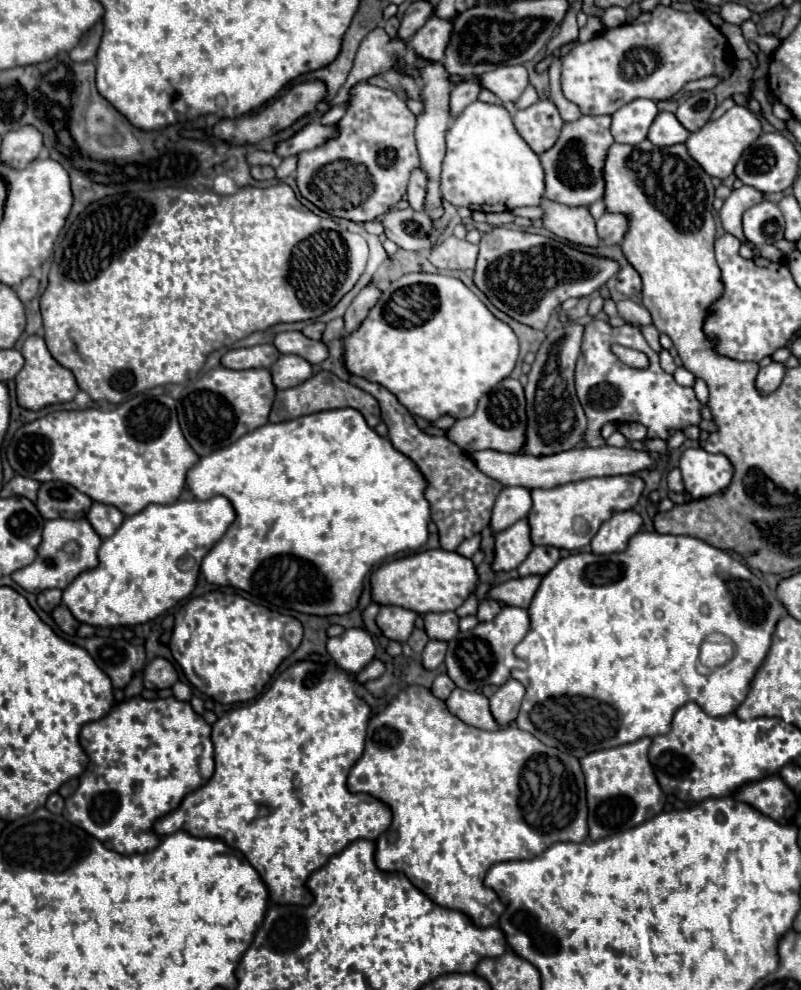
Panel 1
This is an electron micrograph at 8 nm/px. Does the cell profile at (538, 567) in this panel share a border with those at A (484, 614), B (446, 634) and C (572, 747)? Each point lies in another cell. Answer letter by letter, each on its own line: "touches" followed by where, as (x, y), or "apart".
A: apart
B: apart
C: touches (552, 568)

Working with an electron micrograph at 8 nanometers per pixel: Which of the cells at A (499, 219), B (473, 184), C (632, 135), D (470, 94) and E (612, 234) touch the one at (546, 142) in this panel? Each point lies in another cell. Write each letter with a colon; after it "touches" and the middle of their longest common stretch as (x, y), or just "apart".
A: apart
B: touches (522, 137)
C: apart
D: apart
E: apart

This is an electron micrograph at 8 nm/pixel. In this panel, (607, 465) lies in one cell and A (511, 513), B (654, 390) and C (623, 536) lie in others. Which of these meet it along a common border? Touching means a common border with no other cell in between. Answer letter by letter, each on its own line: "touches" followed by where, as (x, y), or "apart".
A: touches (518, 485)
B: touches (592, 445)
C: apart

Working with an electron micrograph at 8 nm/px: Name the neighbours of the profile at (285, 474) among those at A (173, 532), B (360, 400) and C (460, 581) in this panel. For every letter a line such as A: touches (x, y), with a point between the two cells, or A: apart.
A: touches (225, 531)
B: touches (328, 409)
C: touches (394, 557)

